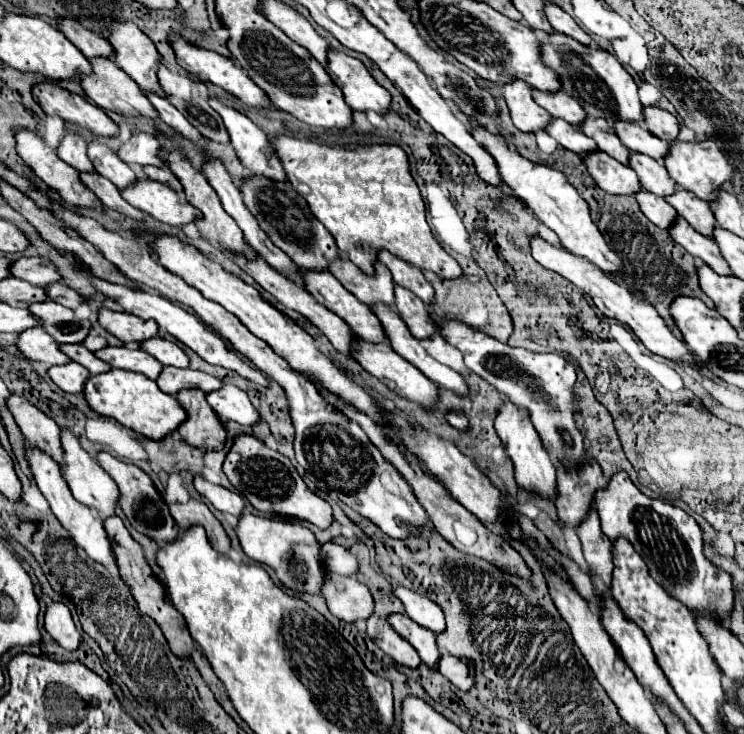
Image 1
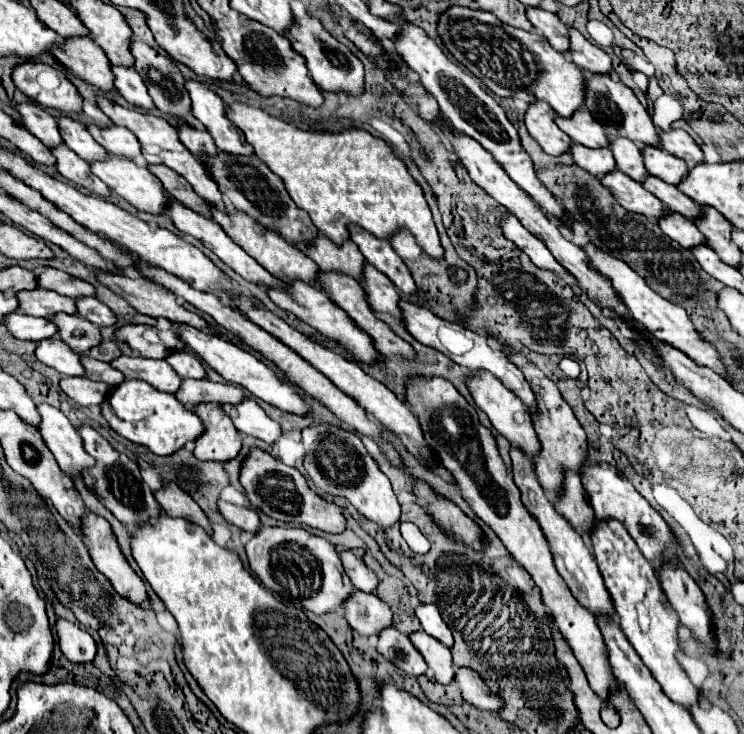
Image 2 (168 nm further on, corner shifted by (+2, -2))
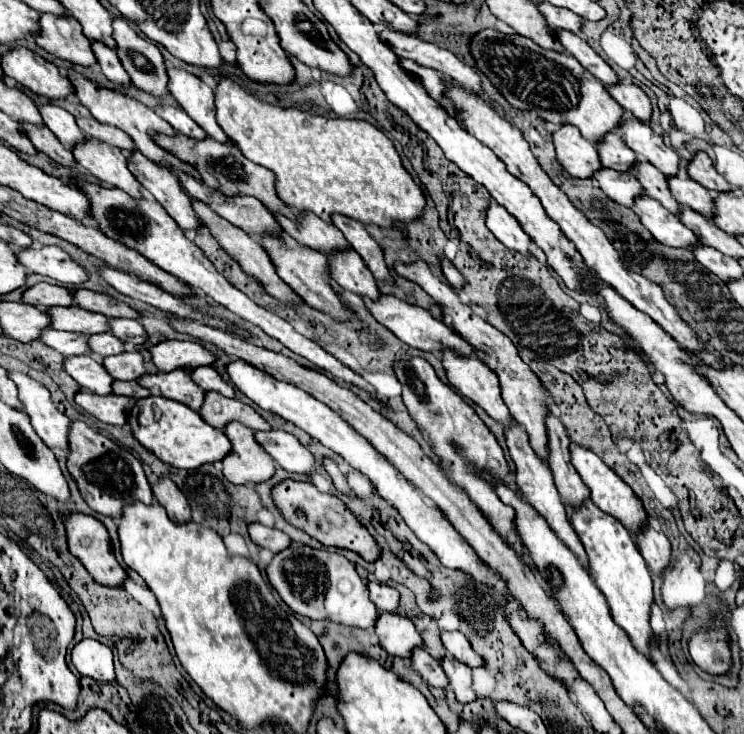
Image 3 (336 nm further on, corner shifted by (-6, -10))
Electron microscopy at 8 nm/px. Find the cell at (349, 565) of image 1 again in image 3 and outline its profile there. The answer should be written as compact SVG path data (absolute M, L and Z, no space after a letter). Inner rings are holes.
M366 582L366 588L370 592L370 600L376 604L380 612L396 612L398 598L400 598L398 590L380 582Z

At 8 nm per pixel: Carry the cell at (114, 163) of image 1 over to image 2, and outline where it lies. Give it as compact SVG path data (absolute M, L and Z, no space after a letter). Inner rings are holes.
M60 114L58 118L58 128L62 132L62 140L68 148L72 148L80 158L84 158L86 162L94 162L94 160L104 160L106 158L106 150L102 146L96 144L96 140L90 136L90 132L86 132L86 126L78 120L72 120L64 114Z

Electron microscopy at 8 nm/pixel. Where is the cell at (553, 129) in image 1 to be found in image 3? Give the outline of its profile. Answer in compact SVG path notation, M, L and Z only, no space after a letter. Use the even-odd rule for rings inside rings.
M600 168L594 172L594 180L598 182L598 186L602 188L602 192L616 200L618 204L626 204L628 208L634 202L634 196L642 194L642 186L638 184L638 180L634 180L632 172L618 172L618 170L610 170L610 168Z

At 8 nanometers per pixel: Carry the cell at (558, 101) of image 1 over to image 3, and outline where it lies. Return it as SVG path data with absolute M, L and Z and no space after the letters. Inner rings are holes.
M608 132L600 142L596 142L598 148L598 156L602 166L612 168L612 170L620 170L626 172L630 170L630 164L634 164L636 154L630 152L630 148L626 148L626 144L622 144L622 138L618 136L618 132Z

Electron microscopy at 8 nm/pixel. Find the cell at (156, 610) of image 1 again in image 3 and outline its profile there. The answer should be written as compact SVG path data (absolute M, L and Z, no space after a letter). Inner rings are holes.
M70 514L70 516L64 516L64 518L66 518L70 552L74 552L74 556L78 556L82 560L82 564L86 566L86 570L92 574L92 578L98 584L104 584L104 586L110 586L110 588L122 588L124 582L128 580L128 574L118 564L118 560L112 552L112 546L110 546L108 530L102 526L102 522L94 516L86 516L86 514Z

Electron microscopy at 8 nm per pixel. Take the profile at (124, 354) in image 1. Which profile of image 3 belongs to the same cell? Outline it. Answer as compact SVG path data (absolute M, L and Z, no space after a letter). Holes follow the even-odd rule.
M172 370L172 372L158 372L158 374L144 374L138 378L138 384L148 388L154 396L164 396L176 402L198 410L204 400L204 390L192 382L186 370Z

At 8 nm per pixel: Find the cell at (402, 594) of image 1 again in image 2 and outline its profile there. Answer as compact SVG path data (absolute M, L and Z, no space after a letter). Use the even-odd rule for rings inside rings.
M420 604L416 608L416 616L418 616L418 620L420 620L426 634L434 636L436 640L440 640L448 648L454 644L452 632L450 632L448 624L442 620L442 616L440 616L440 612L434 604Z

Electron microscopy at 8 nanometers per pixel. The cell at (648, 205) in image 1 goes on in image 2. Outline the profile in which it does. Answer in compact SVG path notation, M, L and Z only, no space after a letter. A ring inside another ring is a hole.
M672 212L670 216L660 218L660 228L666 236L670 236L672 240L676 240L678 244L682 244L682 248L696 248L698 244L706 244L706 238L702 238L702 232L698 232L696 224L692 220L686 220L684 216Z

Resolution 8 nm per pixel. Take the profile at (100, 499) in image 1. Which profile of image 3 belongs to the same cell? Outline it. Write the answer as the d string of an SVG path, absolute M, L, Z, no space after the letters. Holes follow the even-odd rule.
M10 372L10 378L18 386L18 398L24 404L24 412L30 416L36 434L44 440L48 448L62 448L70 452L68 434L70 418L66 418L50 400L50 392L36 380L20 372Z

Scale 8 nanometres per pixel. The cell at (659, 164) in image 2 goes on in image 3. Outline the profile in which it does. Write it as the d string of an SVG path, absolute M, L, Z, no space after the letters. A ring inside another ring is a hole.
M668 176L668 188L672 192L672 196L688 208L694 208L696 212L712 218L714 214L714 204L712 204L712 192L706 190L702 184L698 184L696 180L692 180L690 176Z

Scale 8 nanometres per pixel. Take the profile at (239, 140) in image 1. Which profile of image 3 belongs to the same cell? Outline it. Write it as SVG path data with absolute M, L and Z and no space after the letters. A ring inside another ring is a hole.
M168 68L170 76L170 94L180 102L180 106L186 110L186 114L214 140L222 144L232 144L234 142L222 132L218 126L214 114L216 114L216 104L214 104L214 90L196 78L194 74L178 68Z

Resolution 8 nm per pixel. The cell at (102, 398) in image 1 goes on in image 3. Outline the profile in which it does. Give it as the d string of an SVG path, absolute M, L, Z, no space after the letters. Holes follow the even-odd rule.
M148 396L136 402L136 410L128 416L132 436L154 456L174 468L198 468L206 462L222 460L230 452L230 440L222 430L206 424L196 410L182 402L174 402L162 396Z

